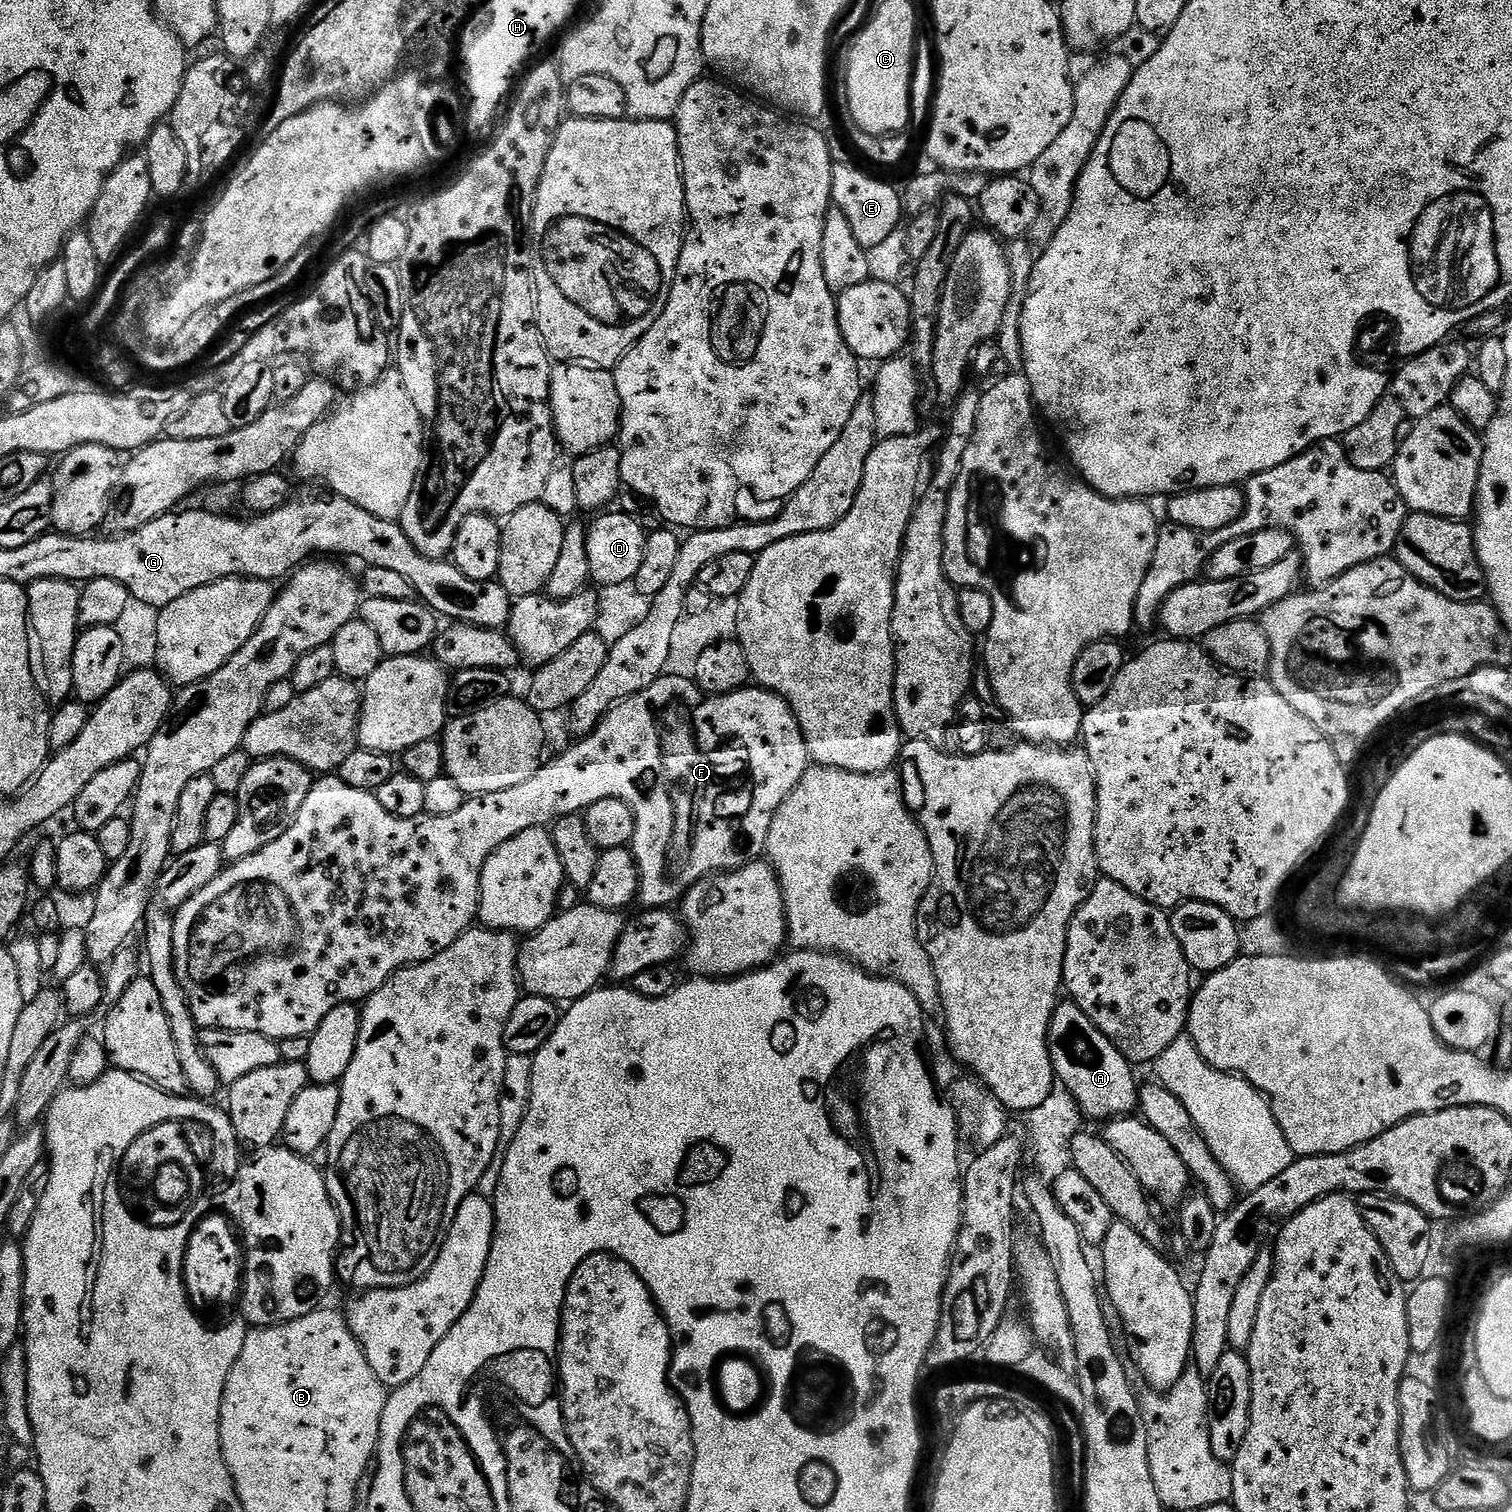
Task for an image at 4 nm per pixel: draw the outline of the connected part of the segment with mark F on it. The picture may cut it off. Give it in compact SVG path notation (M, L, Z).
M665 674L646 690L621 700L604 715L597 728L577 740L580 741L570 745L561 756L541 763L537 772L526 778L526 782L521 782L510 790L498 790L494 794L465 799L462 810L445 816L425 814L413 820L399 820L394 818L394 814L386 814L385 808L378 803L376 793L354 790L354 786L346 786L338 778L317 779L310 794L306 794L306 802L302 802L302 810L298 810L294 822L286 830L286 834L282 834L282 838L270 842L270 846L258 850L258 854L225 867L214 878L214 882L210 882L210 886L198 890L198 894L194 894L190 902L175 909L176 978L188 999L197 1025L204 1030L220 1028L223 1032L262 1034L277 1042L286 1038L311 1036L322 1018L326 1018L326 1014L334 1010L334 1006L367 1000L393 973L437 956L471 928L479 913L480 875L486 866L486 858L490 858L490 854L494 854L494 850L498 850L502 842L510 842L510 838L522 834L522 830L551 825L561 816L583 813L594 806L594 802L602 802L602 798L618 798L626 802L636 819L630 847L640 875L639 903L644 903L643 907L648 910L668 908L675 900L676 903L683 901L685 894L700 880L709 879L713 874L735 872L737 868L759 861L765 855L764 847L774 814L782 806L782 802L786 802L786 798L794 790L794 786L798 786L802 774L810 766L808 747L796 715L781 696L759 686L745 686L725 696L710 696L684 674Z

